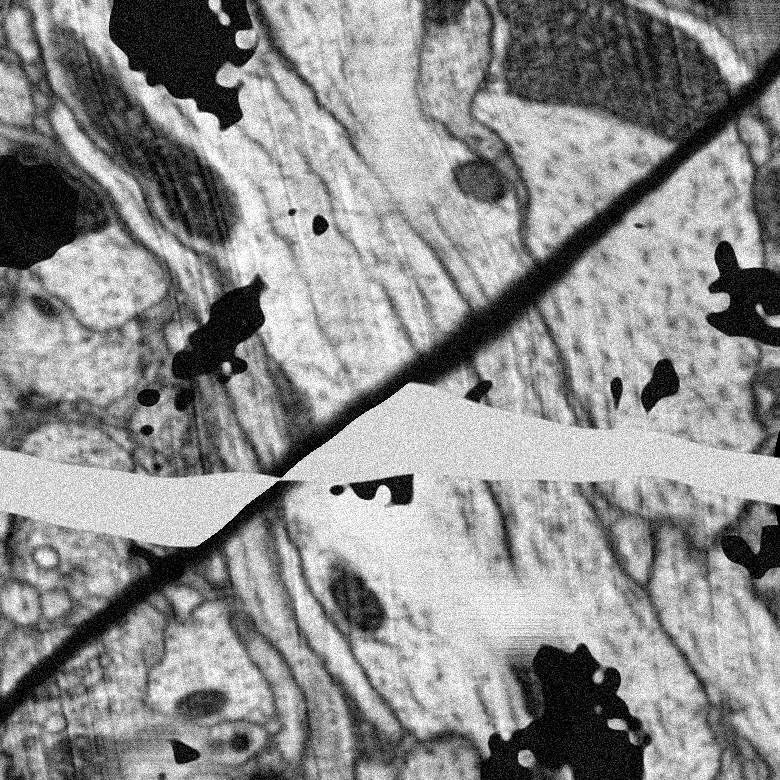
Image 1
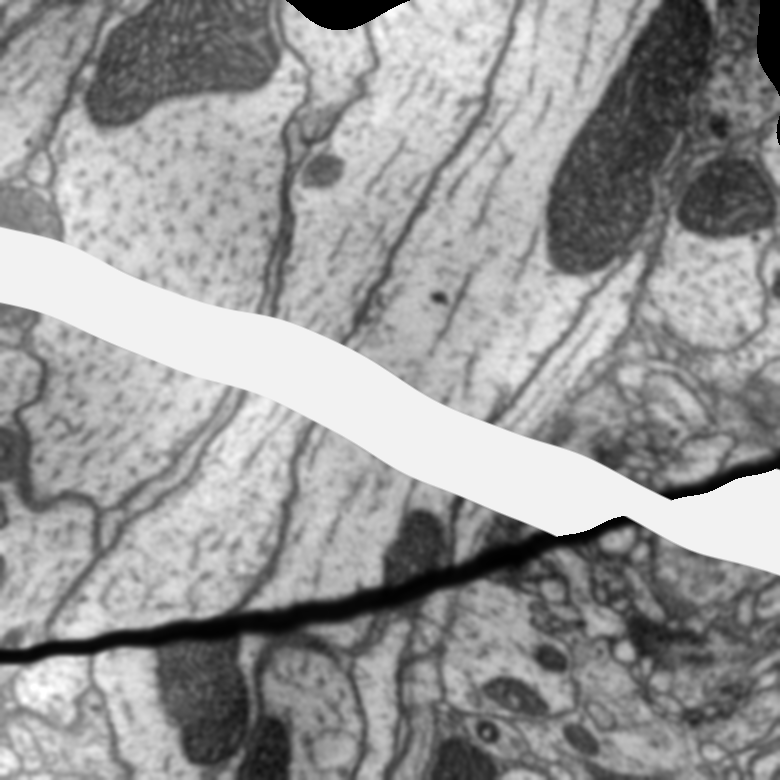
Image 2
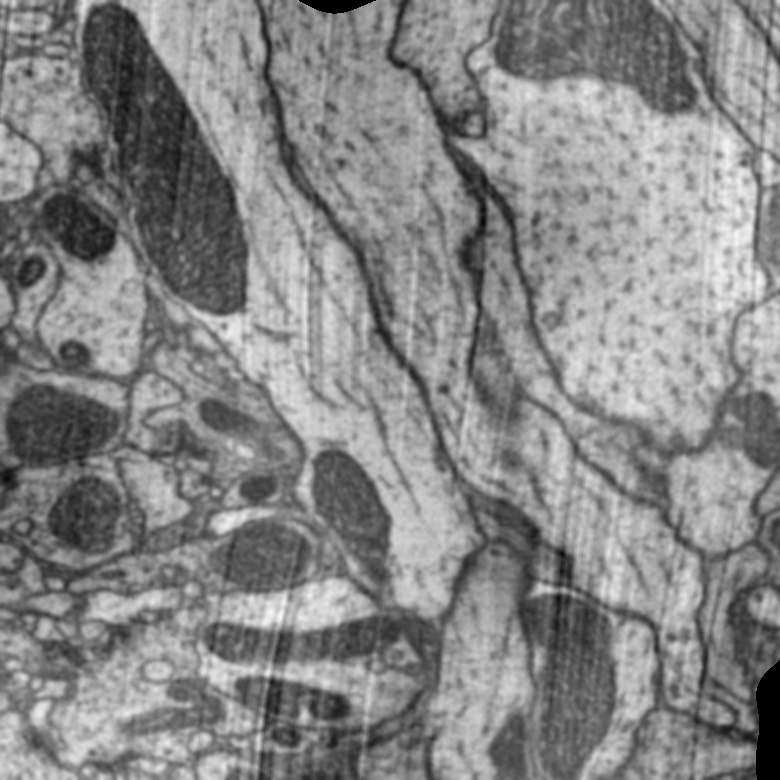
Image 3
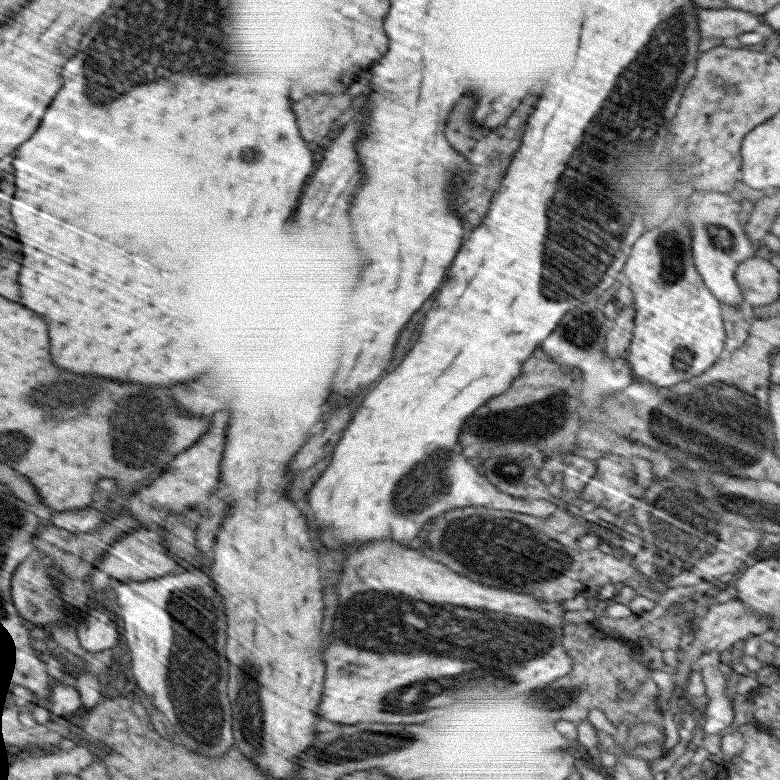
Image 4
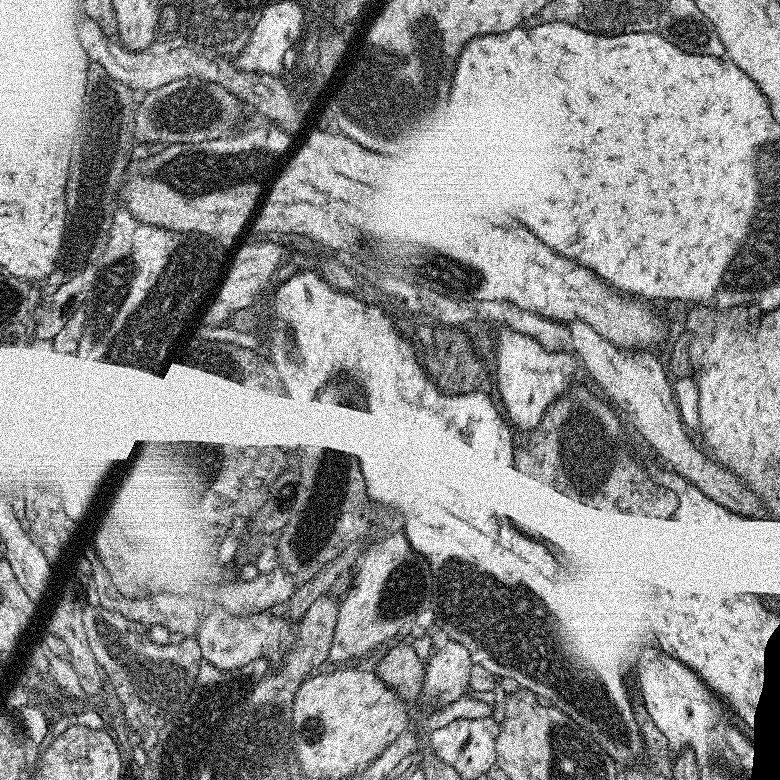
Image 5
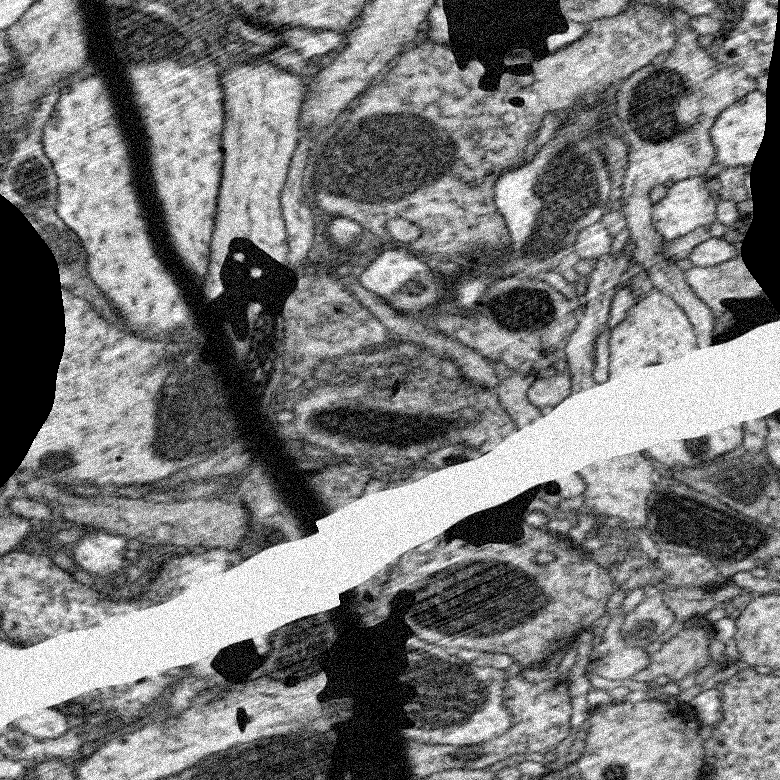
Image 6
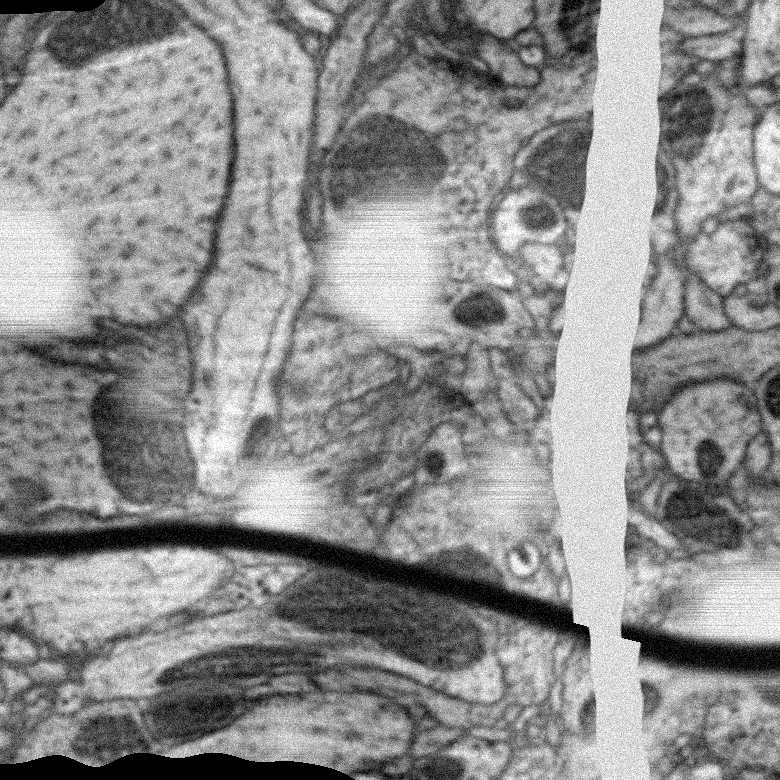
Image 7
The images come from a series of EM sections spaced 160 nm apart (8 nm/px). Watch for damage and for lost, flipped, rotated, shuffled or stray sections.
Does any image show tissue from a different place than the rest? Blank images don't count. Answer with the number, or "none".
none

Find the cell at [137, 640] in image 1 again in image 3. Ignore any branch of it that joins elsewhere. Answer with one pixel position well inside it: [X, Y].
[117, 710]

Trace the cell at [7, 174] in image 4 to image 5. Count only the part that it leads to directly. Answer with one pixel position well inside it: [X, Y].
[685, 27]

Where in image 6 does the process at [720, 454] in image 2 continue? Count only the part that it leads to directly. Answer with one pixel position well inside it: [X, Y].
[618, 478]

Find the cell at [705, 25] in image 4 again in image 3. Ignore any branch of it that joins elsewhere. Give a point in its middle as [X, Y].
[36, 23]

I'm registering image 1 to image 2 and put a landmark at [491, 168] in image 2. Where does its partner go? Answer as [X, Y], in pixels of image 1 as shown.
[325, 180]

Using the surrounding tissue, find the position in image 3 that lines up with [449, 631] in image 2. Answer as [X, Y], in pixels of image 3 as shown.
[304, 648]

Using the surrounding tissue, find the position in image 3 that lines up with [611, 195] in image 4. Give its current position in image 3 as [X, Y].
[173, 203]

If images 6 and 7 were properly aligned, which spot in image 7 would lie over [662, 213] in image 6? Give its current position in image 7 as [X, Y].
[715, 263]

